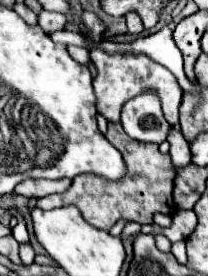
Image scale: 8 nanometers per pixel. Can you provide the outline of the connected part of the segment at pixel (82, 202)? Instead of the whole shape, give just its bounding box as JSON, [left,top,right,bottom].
[37,124,177,230]

